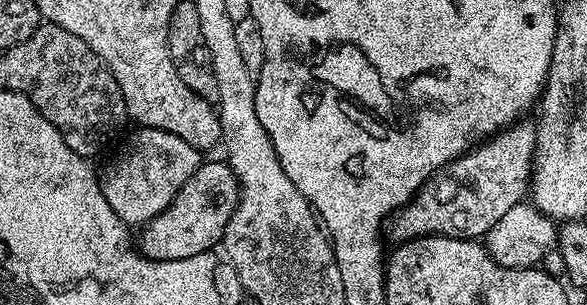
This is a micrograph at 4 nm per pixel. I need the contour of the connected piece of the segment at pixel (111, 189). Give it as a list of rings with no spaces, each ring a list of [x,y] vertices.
[[[160,129],[156,159],[144,161],[146,163],[122,163],[122,171],[98,171],[98,184],[104,193],[104,201],[108,201],[108,205],[112,205],[114,212],[128,225],[145,225],[155,219],[173,201],[188,177],[202,166],[204,155],[176,133]]]

